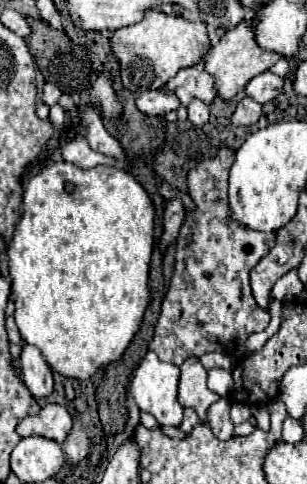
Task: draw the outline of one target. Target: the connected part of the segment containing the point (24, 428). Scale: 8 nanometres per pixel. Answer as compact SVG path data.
M43 404L37 416L27 416L17 426L19 436L45 436L59 444L63 444L67 432L71 430L71 416L65 406L59 404Z

